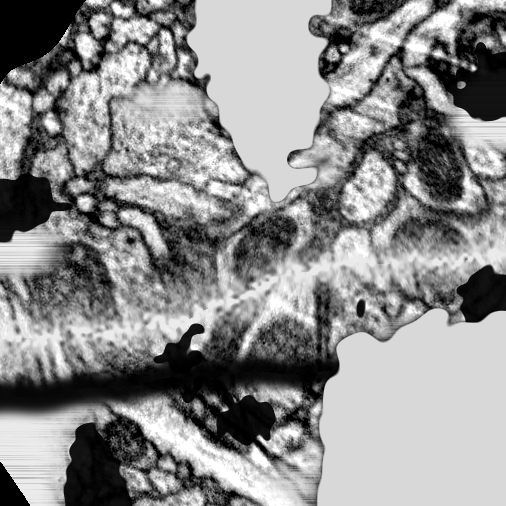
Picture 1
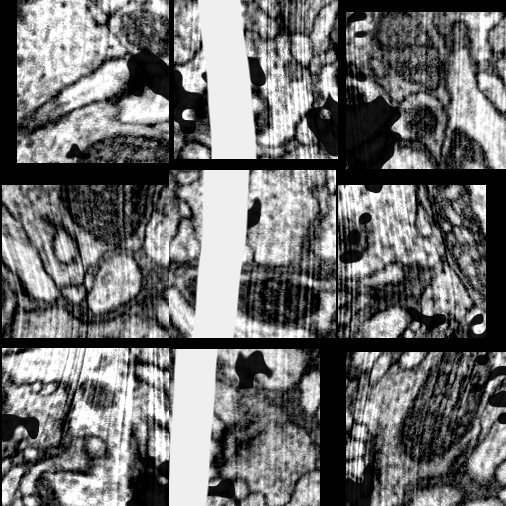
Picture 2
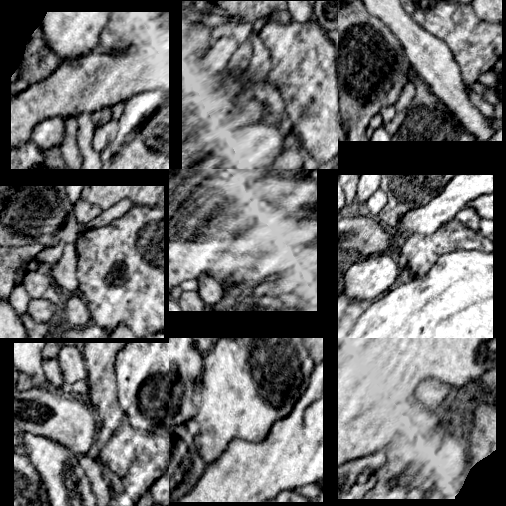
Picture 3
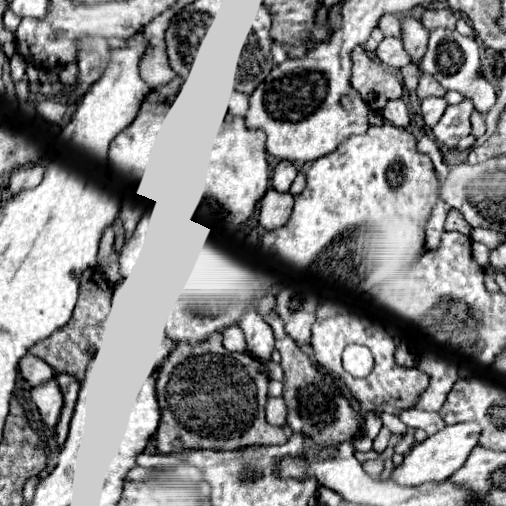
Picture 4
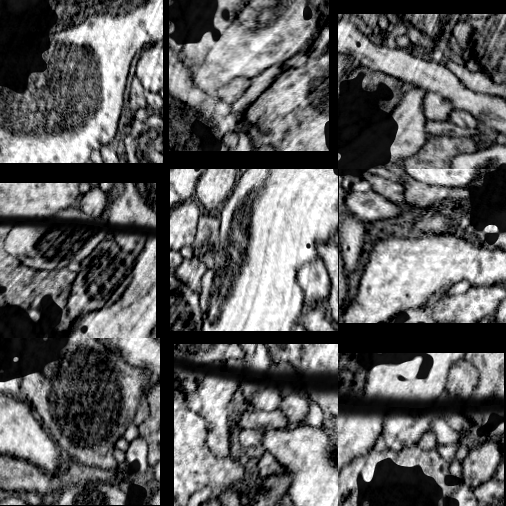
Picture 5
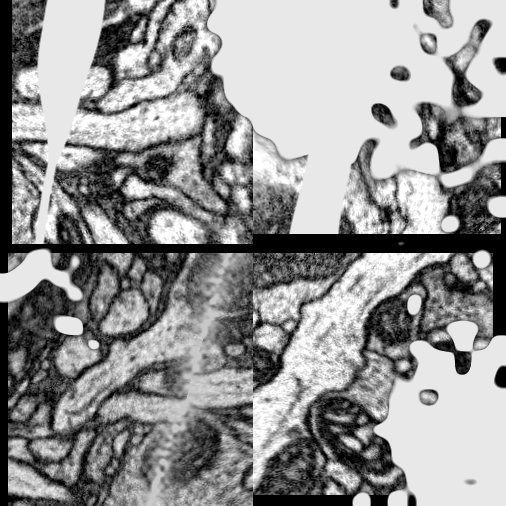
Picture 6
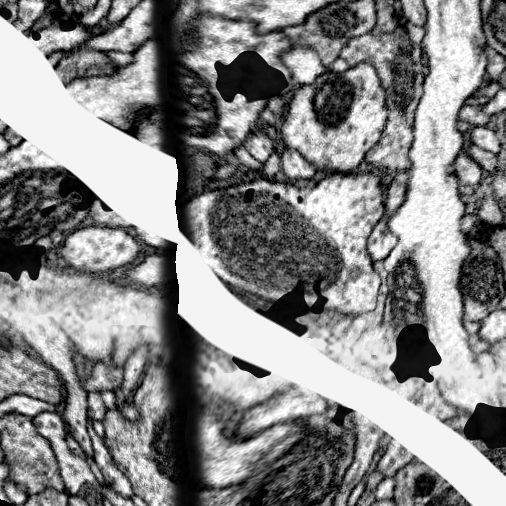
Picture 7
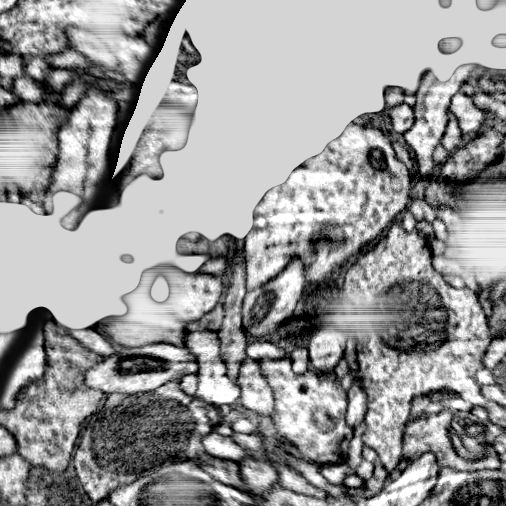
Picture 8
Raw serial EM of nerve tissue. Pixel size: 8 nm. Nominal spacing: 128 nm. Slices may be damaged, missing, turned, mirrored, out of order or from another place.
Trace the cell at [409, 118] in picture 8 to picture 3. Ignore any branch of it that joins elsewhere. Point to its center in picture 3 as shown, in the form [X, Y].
[41, 309]

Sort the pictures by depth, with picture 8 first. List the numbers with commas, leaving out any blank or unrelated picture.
8, 4, 3, 5, 6, 7, 1, 2

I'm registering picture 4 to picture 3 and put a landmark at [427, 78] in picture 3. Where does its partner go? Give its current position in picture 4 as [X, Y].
[262, 447]

